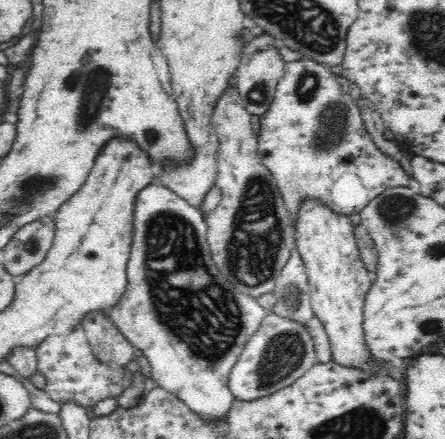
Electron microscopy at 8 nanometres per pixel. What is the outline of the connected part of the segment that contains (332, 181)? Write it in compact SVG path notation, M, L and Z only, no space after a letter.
M300 58L285 64L284 74L276 83L272 98L268 101L266 114L258 118L256 130L257 152L261 163L277 181L286 214L297 220L304 200L319 200L335 214L354 214L375 196L387 188L406 187L409 184L406 172L396 159L386 155L384 149L371 139L363 120L354 112L356 104L346 95L328 67L312 59Z

